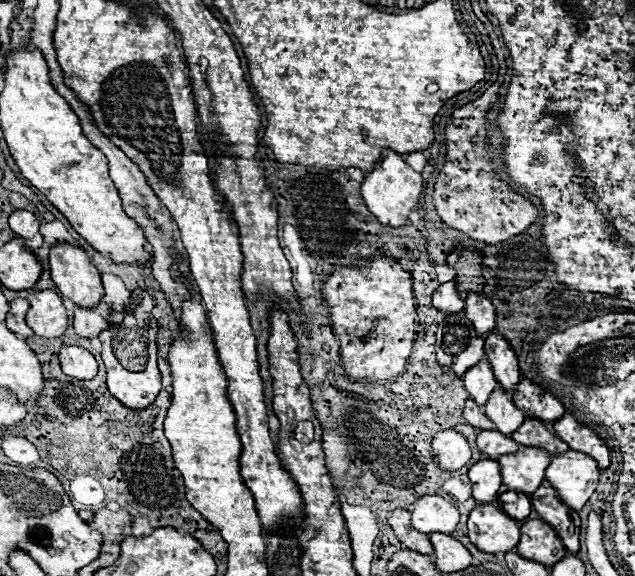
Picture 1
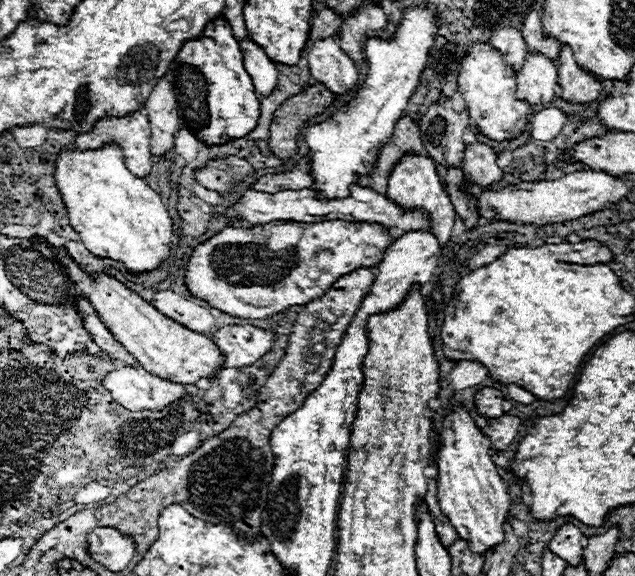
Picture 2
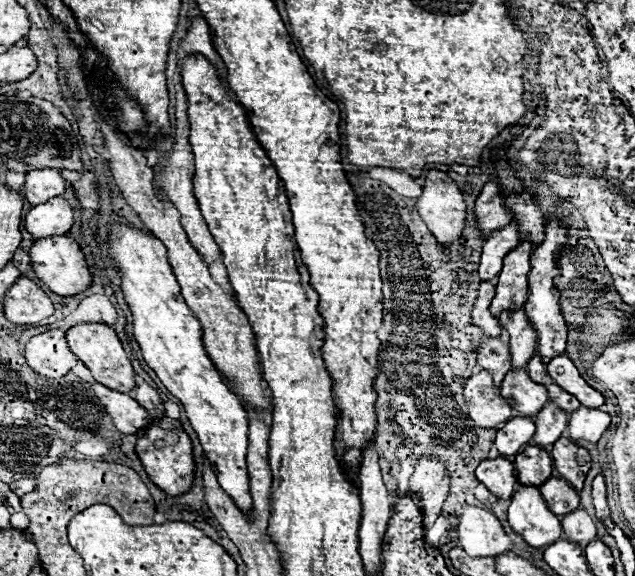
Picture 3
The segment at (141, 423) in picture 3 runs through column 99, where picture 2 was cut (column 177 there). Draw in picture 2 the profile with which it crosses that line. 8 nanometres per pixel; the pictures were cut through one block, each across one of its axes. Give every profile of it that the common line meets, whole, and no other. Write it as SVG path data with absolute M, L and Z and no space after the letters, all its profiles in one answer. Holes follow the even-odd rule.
M124 366L120 370L112 370L104 376L102 384L112 398L128 410L160 410L186 396L182 384L154 376L142 366Z

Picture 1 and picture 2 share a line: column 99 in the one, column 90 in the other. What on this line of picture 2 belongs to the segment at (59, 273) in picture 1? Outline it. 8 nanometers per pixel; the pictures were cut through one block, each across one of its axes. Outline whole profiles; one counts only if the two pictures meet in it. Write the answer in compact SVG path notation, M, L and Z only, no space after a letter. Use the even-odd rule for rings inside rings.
M54 246L56 262L68 270L68 278L76 284L78 290L88 298L94 306L100 320L112 330L114 338L134 354L134 358L144 366L144 370L152 370L152 374L160 374L160 378L168 378L170 382L186 384L196 382L198 378L212 378L212 370L220 368L224 356L216 350L216 344L210 342L208 336L192 332L178 322L160 314L152 304L142 300L136 292L126 288L120 280L104 274L104 272L84 272L66 252L64 246Z

